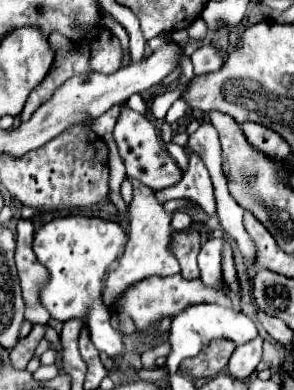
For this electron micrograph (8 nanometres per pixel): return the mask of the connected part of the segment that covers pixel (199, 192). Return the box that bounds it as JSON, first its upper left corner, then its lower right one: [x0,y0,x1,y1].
[155,151,215,215]

